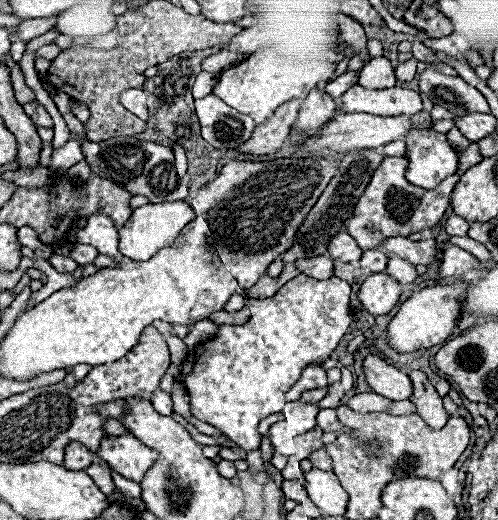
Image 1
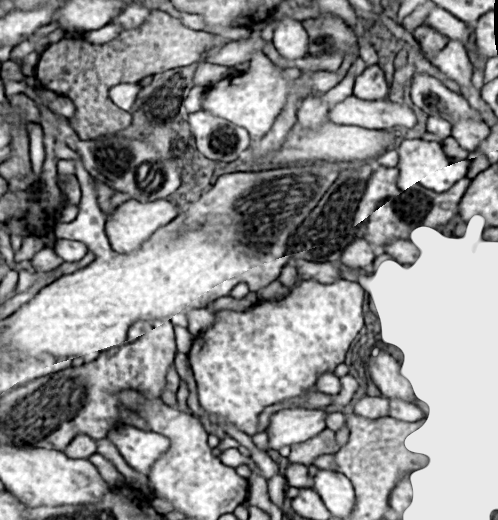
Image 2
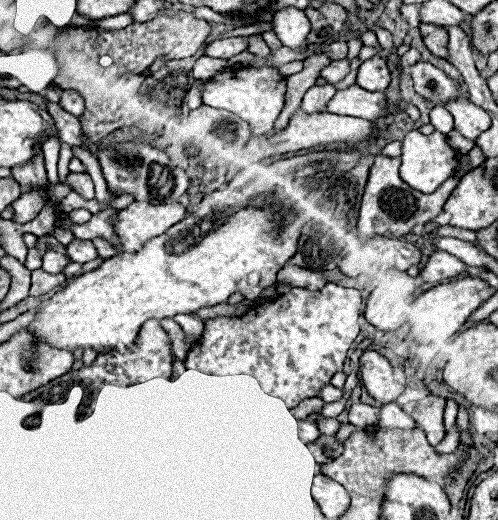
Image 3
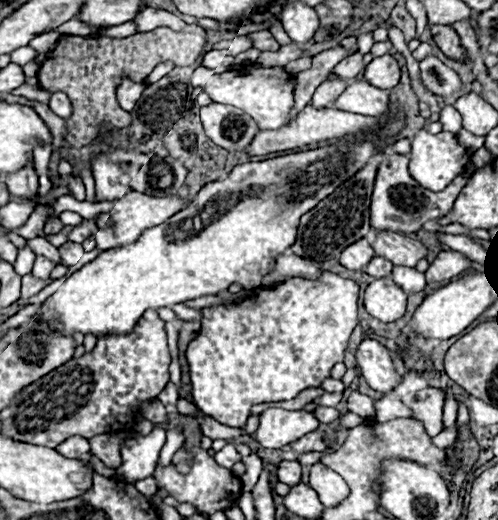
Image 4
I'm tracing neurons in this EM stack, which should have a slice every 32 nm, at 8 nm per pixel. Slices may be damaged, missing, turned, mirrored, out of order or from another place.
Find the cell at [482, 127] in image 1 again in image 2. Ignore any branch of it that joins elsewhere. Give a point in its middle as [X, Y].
[469, 132]

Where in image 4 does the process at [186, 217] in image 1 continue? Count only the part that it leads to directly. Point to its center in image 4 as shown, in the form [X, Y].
[131, 215]

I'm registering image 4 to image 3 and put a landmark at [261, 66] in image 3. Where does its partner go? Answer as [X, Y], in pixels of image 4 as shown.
[271, 63]

